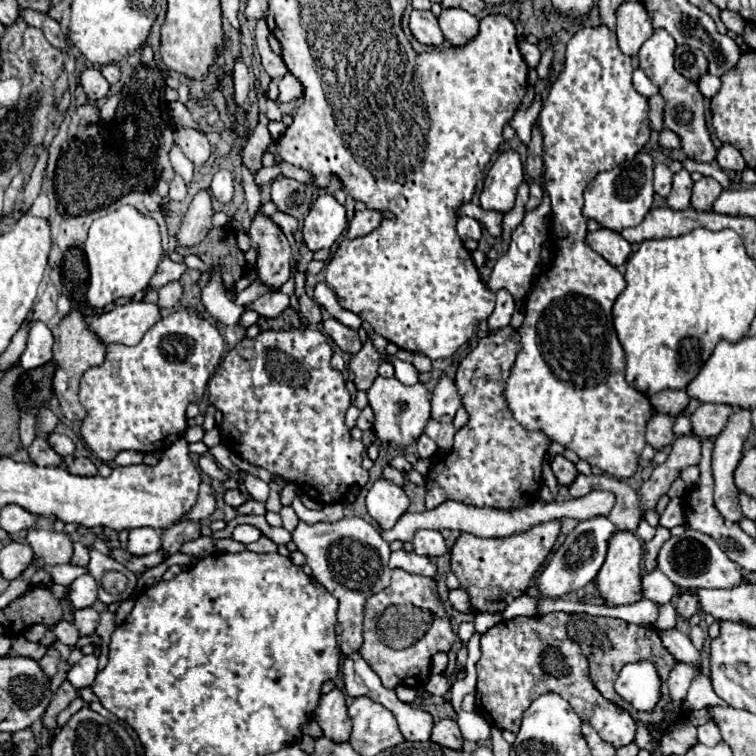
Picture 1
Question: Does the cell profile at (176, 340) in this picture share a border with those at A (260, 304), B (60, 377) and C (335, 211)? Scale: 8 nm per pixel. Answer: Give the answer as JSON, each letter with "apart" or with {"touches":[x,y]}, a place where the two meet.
{"A":"apart","B":{"touches":[81,379]},"C":"apart"}

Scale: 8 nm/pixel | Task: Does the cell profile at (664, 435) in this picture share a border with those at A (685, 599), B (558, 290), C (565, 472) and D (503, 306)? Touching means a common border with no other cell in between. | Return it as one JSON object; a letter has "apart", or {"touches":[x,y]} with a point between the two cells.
{"A":"apart","B":{"touches":[646,428]},"C":"apart","D":"apart"}

